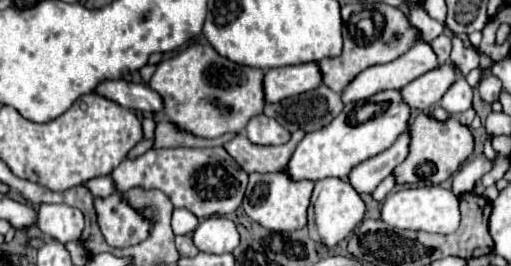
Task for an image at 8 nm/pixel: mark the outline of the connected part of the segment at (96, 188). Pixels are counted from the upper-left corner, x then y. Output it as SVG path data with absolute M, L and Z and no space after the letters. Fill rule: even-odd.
M101 176L101 178L93 178L89 182L85 182L85 186L97 196L97 198L105 198L111 196L115 192L115 184L111 176Z

